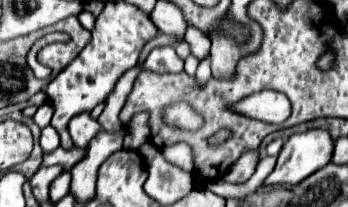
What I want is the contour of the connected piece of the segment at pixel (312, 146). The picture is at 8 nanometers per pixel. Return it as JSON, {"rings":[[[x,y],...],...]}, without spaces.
{"rings":[[[314,128],[302,134],[292,134],[278,156],[278,164],[264,184],[300,184],[304,178],[326,166],[332,158],[332,138],[326,130]]]}

